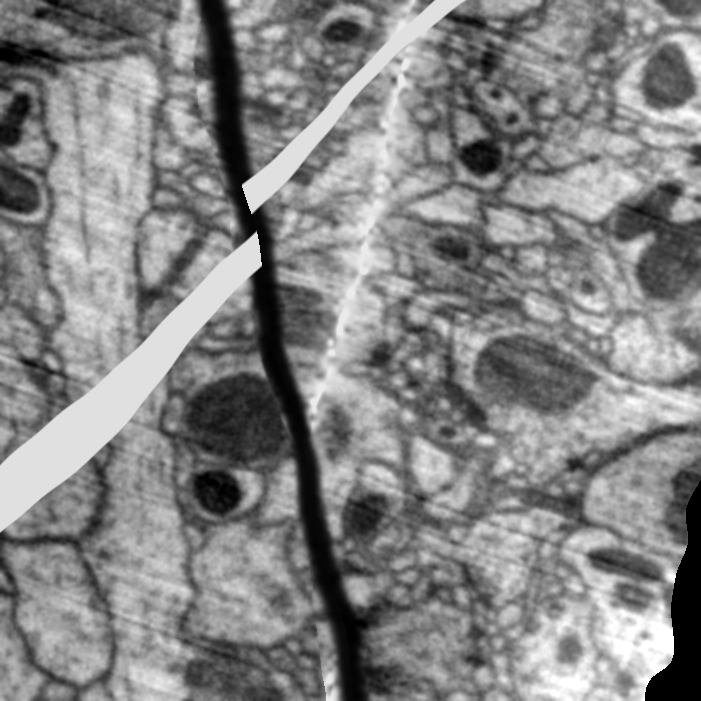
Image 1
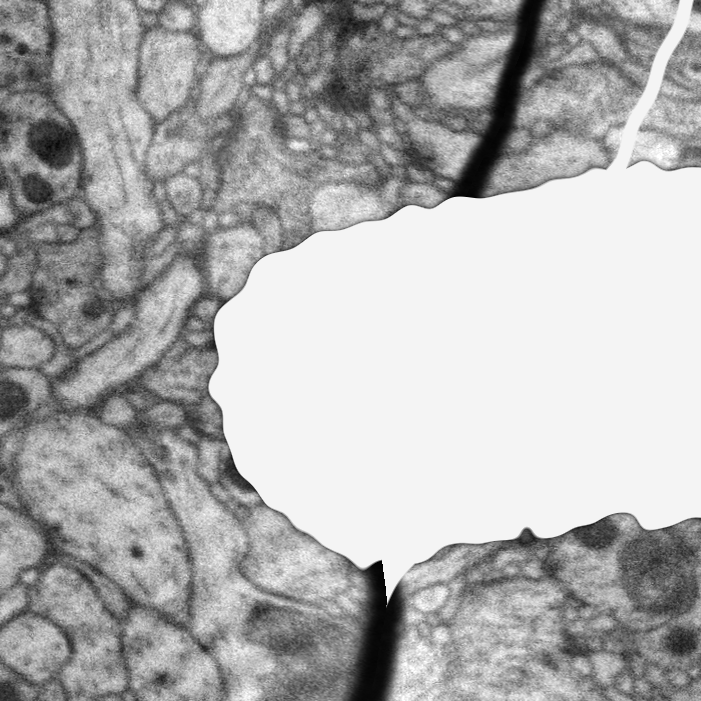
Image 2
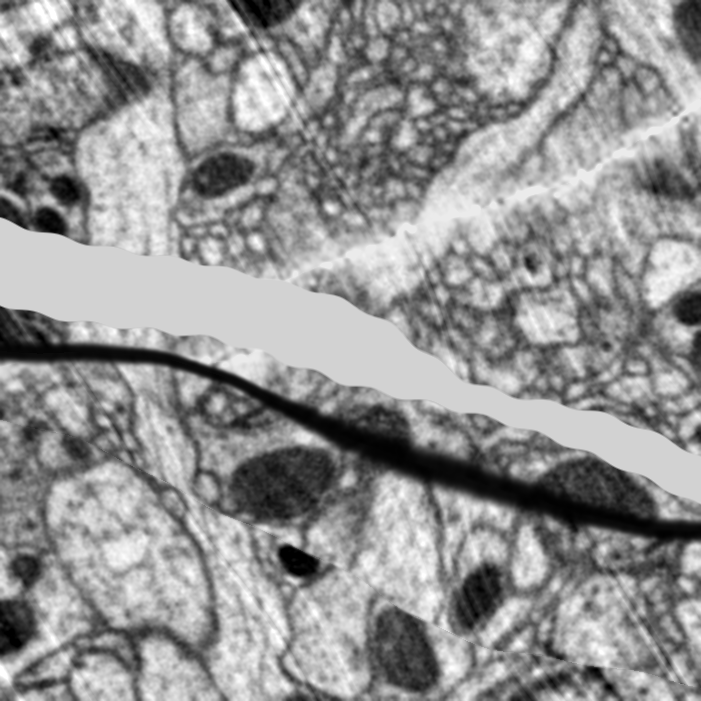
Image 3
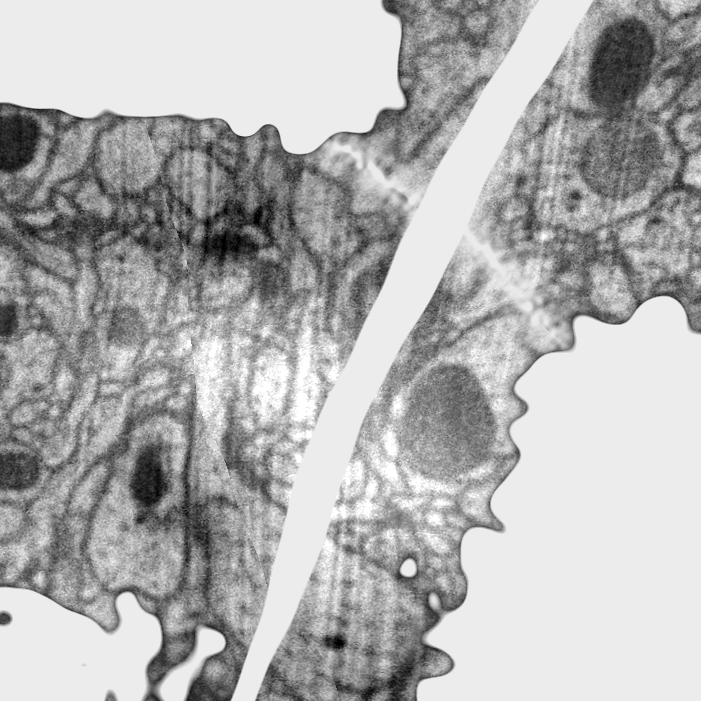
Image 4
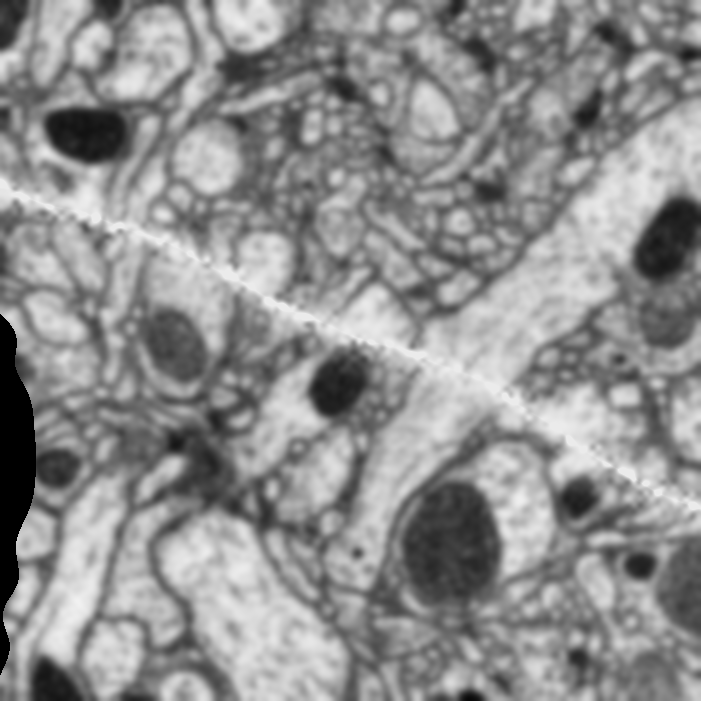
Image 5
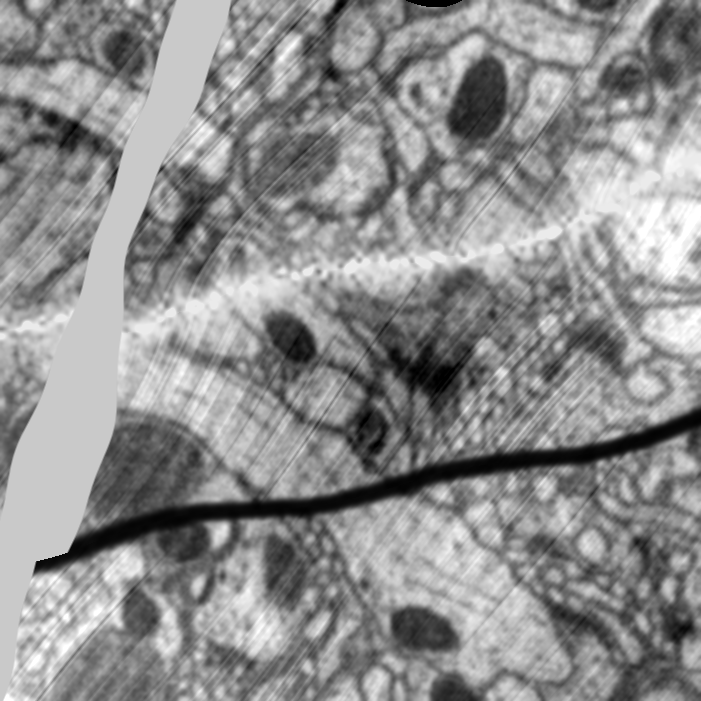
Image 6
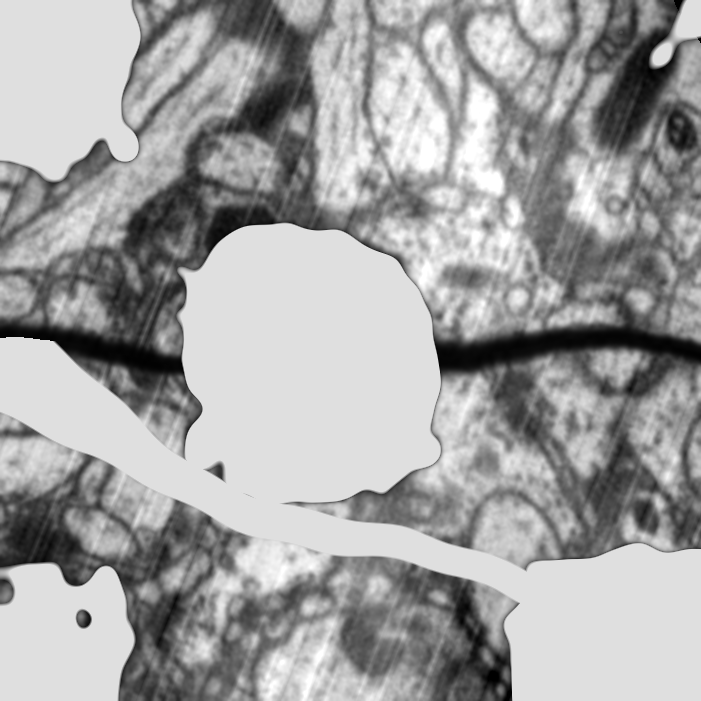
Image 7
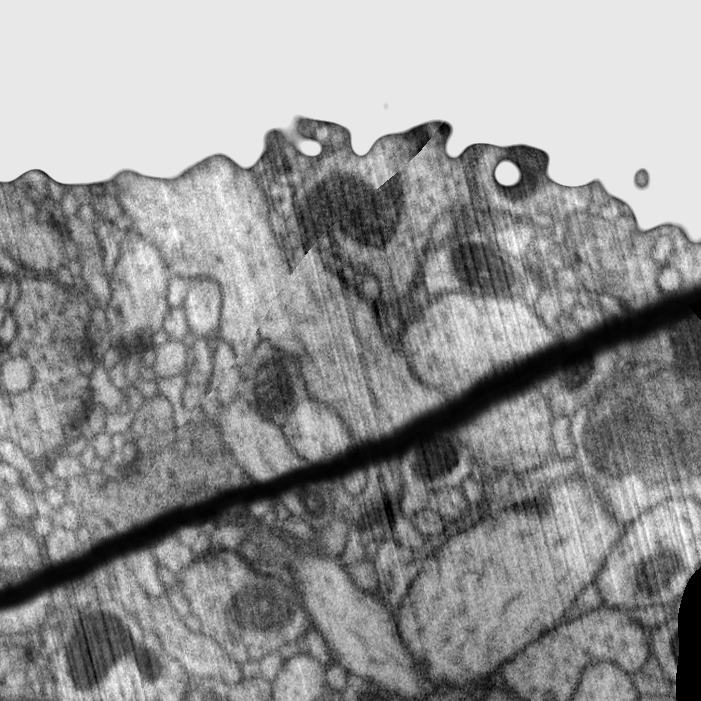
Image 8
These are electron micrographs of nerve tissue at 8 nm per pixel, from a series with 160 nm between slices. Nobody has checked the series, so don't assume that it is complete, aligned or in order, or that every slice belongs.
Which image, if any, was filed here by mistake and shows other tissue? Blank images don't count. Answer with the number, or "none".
7

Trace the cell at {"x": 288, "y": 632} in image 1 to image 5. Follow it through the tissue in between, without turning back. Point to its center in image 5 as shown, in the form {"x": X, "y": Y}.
{"x": 634, "y": 226}

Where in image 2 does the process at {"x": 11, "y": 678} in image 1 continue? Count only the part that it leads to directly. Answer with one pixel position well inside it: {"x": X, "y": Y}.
{"x": 97, "y": 669}

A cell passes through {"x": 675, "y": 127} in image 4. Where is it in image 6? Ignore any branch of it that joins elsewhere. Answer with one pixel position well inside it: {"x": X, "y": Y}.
{"x": 374, "y": 684}

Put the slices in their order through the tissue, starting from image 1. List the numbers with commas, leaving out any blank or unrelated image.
1, 3, 2, 8, 6, 5, 4

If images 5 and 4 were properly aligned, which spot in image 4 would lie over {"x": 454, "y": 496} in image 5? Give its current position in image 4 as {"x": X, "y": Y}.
{"x": 441, "y": 393}

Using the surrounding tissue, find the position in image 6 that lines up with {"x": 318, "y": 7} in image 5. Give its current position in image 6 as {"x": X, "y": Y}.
{"x": 662, "y": 304}

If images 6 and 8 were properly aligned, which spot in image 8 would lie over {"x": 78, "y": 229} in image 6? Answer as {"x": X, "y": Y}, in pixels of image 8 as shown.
{"x": 455, "y": 560}

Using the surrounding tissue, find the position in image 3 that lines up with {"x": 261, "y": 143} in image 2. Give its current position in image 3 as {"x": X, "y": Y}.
{"x": 281, "y": 202}

